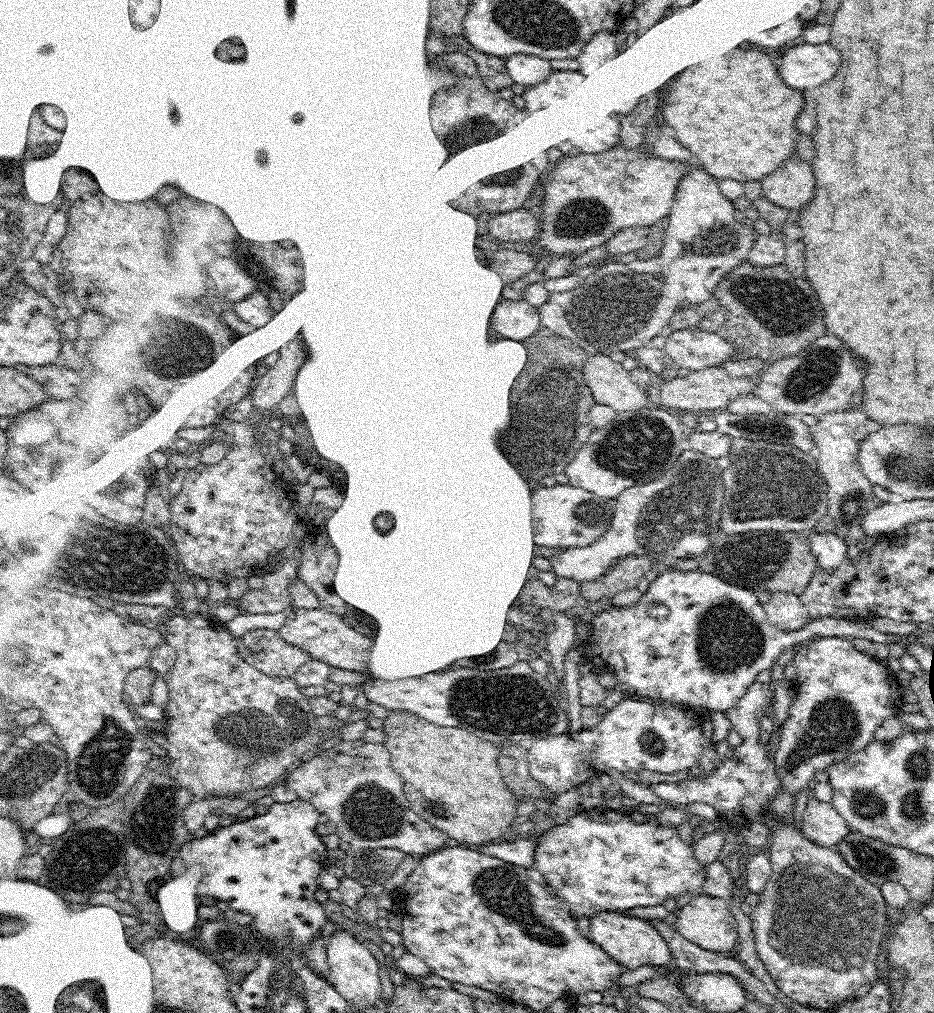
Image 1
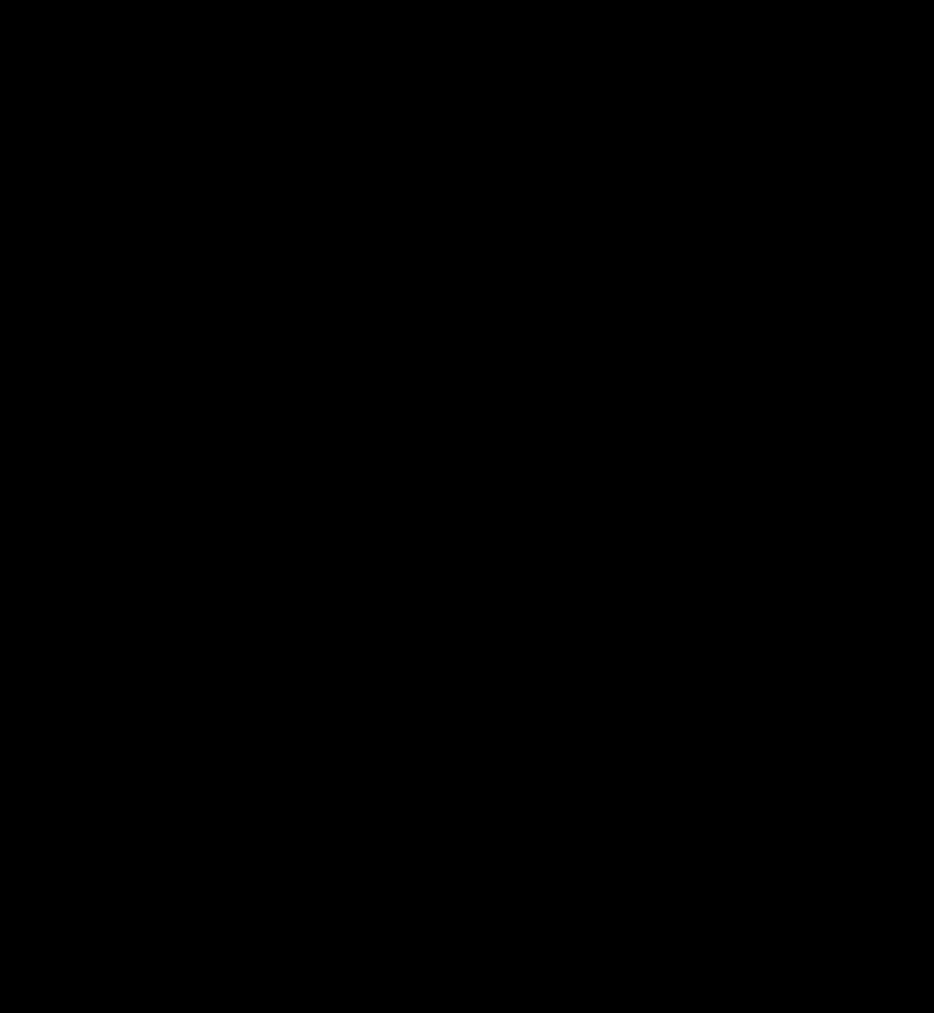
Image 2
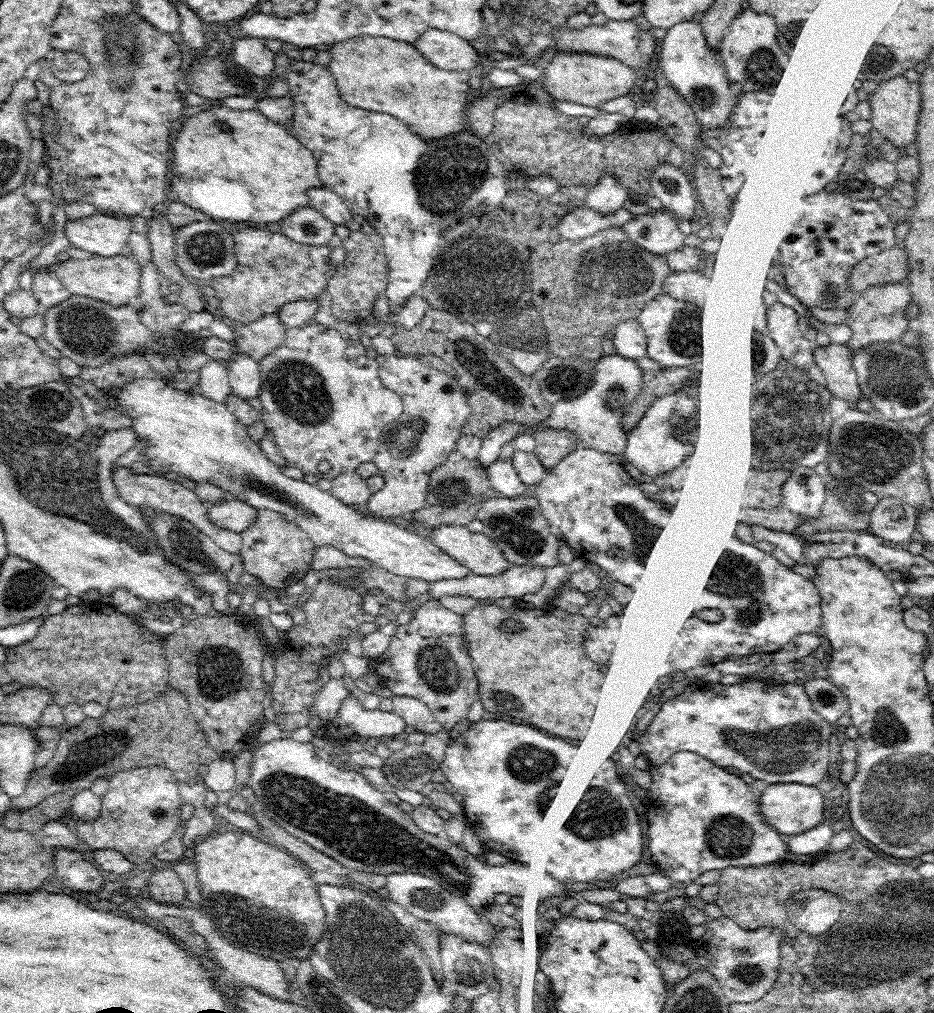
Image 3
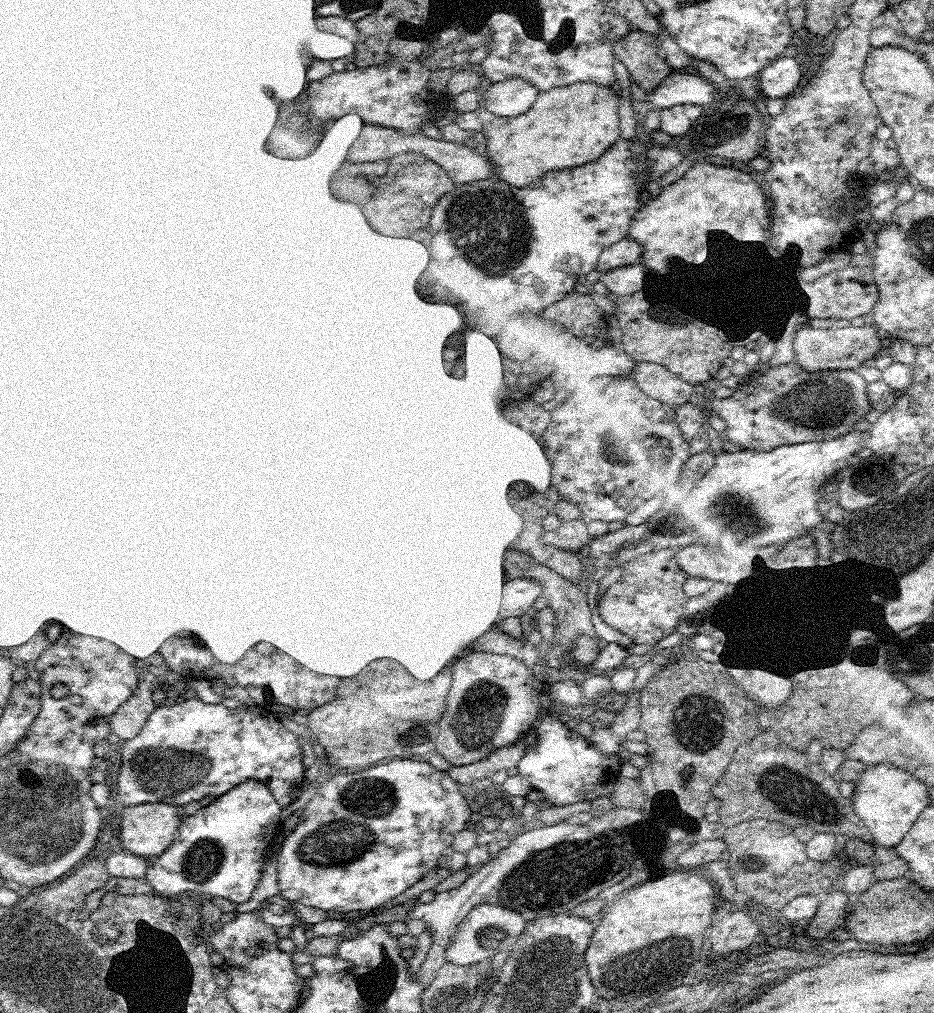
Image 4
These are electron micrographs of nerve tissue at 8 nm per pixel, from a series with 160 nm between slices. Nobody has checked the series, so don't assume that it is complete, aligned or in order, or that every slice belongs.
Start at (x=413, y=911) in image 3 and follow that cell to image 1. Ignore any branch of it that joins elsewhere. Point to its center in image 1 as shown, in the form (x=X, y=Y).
(x=353, y=970)

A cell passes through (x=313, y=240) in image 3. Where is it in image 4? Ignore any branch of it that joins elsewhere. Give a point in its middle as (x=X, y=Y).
(x=624, y=281)

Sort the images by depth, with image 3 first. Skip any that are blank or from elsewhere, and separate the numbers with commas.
3, 4, 1

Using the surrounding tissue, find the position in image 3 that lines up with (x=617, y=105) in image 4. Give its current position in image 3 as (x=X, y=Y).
(x=323, y=44)

